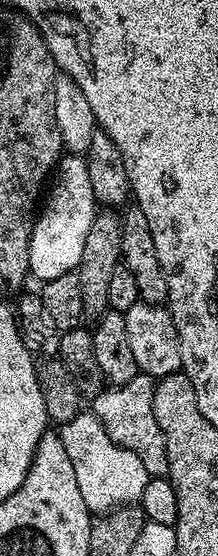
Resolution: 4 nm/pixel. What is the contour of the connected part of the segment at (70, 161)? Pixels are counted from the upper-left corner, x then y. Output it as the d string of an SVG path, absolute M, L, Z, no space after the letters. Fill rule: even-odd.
M80 154L61 155L60 163L51 177L50 187L43 197L42 207L32 225L28 243L28 271L33 277L37 276L37 281L62 278L62 274L79 268L82 246L97 211L94 189L90 187L87 159Z

